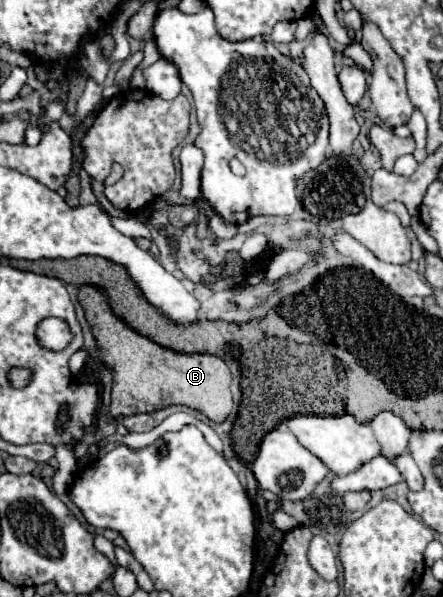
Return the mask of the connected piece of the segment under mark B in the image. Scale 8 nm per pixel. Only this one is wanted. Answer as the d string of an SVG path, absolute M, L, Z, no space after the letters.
M80 287L78 299L86 311L86 319L100 347L100 357L114 371L110 417L150 413L168 405L186 405L198 409L208 419L218 423L228 417L232 409L232 373L224 359L204 353L180 355L178 351L168 351L168 347L152 343L152 339L144 339L144 335L136 335L132 327L124 327L124 323L120 323L120 319L112 315L108 299L104 299L104 295L96 291L96 287Z

